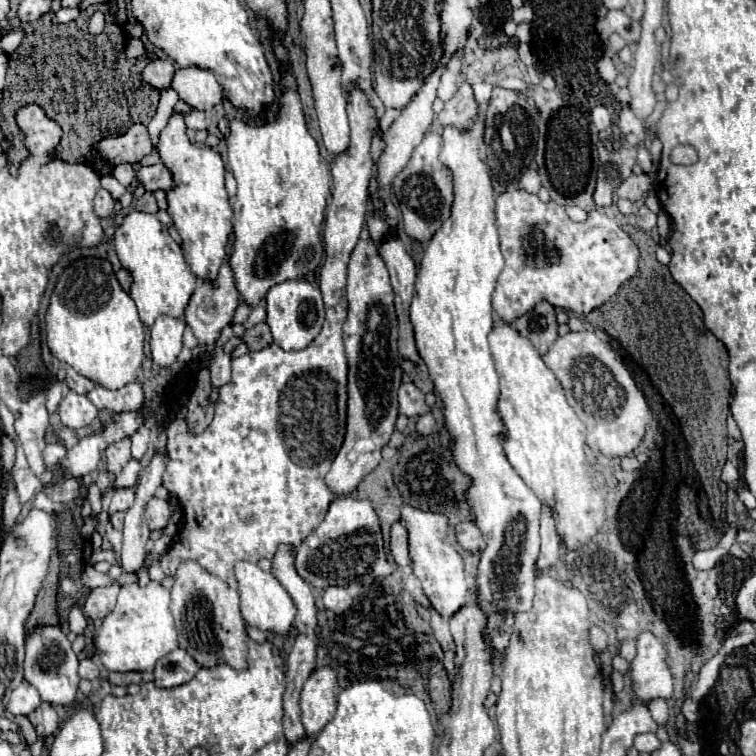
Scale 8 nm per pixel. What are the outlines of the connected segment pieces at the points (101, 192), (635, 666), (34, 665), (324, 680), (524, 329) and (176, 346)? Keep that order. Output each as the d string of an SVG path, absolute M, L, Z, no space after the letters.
M98 189L96 197L94 197L94 211L98 217L110 217L114 211L114 199L106 189Z
M648 631L638 637L638 655L630 663L628 675L632 679L634 695L646 703L656 697L672 697L672 673L666 663L666 647Z
M36 627L26 639L26 659L24 659L24 679L38 689L44 703L52 705L72 705L78 695L78 657L72 651L68 637L60 627Z
M316 669L300 693L302 725L308 737L316 737L336 713L336 671Z
M548 303L536 305L532 311L522 315L512 323L512 327L526 337L540 355L544 355L550 345L558 339L558 323L556 323L556 313L554 307Z
M160 315L156 319L156 323L152 325L152 339L150 339L152 359L156 365L172 365L176 361L182 349L184 327L186 327L184 323L168 315Z

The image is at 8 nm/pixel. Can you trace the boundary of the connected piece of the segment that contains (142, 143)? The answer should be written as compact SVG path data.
M132 125L124 135L102 139L98 143L98 153L108 165L138 163L152 151L152 143L144 125Z

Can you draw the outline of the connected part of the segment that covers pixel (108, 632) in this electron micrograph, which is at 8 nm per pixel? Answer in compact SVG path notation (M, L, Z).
M150 581L146 587L140 587L138 583L122 587L118 595L118 605L110 615L104 617L94 645L98 649L102 665L108 671L152 671L152 667L160 657L164 657L168 651L174 651L178 647L176 627L170 615L170 591L154 581Z

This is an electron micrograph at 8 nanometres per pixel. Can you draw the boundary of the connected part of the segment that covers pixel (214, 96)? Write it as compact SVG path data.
M200 67L176 69L172 77L172 89L182 101L200 111L210 111L214 105L222 103L222 87L216 75Z

